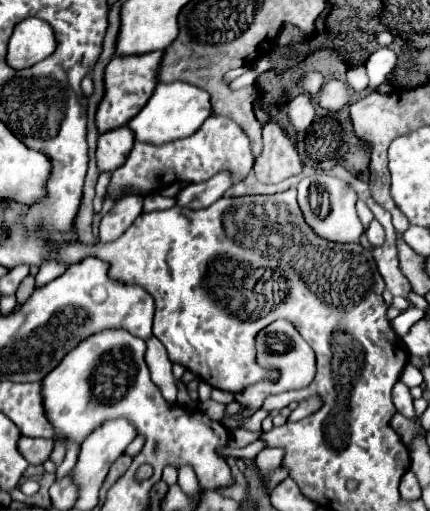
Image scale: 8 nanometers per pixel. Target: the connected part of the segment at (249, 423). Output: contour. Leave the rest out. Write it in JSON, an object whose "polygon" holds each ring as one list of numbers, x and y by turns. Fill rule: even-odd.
{"polygon":[[260,408,260,410,256,410,252,416,244,418,244,420,242,420,242,424,240,424,240,428,250,430,250,432,260,432,260,430,262,430,262,428,260,428,260,422,262,422,266,416,268,416,268,412]]}

